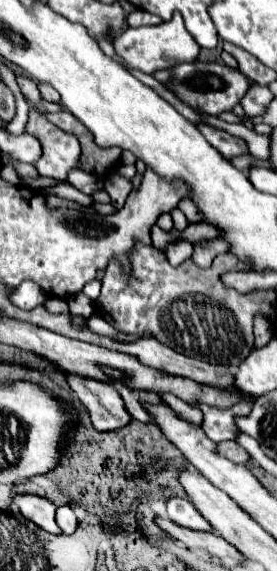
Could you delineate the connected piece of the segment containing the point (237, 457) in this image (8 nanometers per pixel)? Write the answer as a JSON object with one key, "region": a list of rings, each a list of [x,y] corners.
{"region":[[[221,442],[219,444],[219,452],[225,458],[229,458],[231,462],[235,462],[235,464],[243,464],[243,462],[249,460],[249,454],[237,442]]]}

